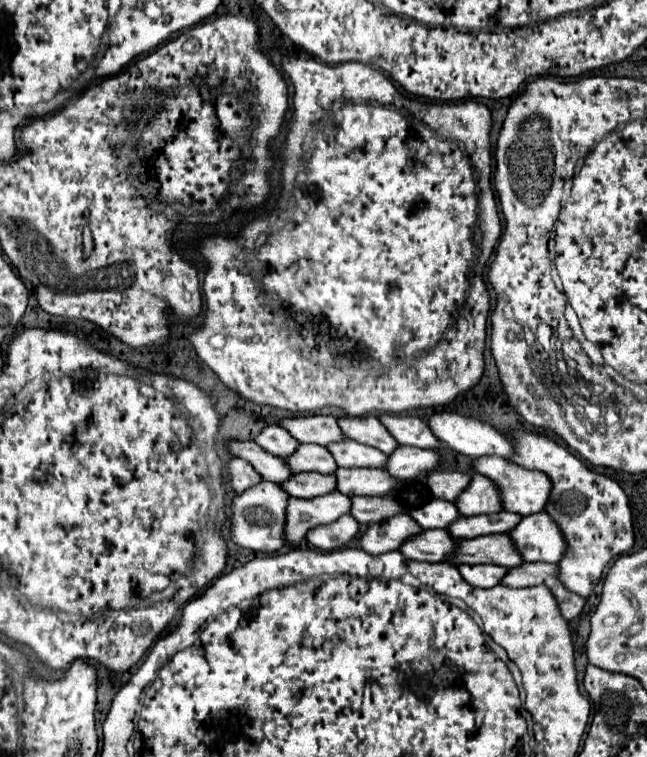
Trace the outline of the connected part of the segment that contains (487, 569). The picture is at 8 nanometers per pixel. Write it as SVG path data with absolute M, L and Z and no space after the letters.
M458 565L458 571L472 587L494 587L506 573L506 569L498 565Z

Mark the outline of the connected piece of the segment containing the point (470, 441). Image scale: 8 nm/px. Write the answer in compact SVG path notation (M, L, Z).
M444 411L424 417L424 421L440 443L448 445L452 451L462 453L466 457L510 457L514 453L512 443L500 431L474 417Z

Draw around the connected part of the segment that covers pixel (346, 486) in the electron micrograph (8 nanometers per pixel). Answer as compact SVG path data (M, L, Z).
M342 469L334 471L336 491L352 495L386 495L396 487L396 479L382 469Z

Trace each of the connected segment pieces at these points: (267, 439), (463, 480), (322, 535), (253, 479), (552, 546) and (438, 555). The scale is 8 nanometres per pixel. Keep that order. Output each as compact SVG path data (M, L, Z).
M278 425L264 427L254 437L254 441L274 457L286 457L288 453L294 453L298 447L298 441L292 441L292 437L288 437L288 431L280 429Z
M434 471L428 473L428 489L434 499L454 501L460 491L468 487L470 477L460 471Z
M344 515L334 523L318 525L310 529L306 539L322 551L334 551L334 549L348 545L356 535L358 535L358 523L352 521L352 517Z
M230 459L226 463L226 481L234 493L242 493L244 489L260 483L262 477L246 461Z
M544 513L522 517L520 523L508 531L508 537L524 561L556 563L564 555L564 537L560 537L560 529L556 529L556 523Z
M428 529L420 531L416 537L406 539L400 545L400 553L410 559L410 561L428 561L428 563L438 563L448 553L456 547L458 541L448 537L446 531L442 529Z

